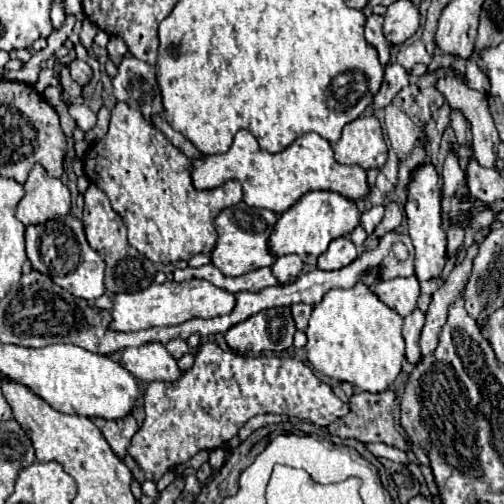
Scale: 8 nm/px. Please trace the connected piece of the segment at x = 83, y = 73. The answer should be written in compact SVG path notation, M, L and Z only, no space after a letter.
M76 58L74 62L70 62L70 74L80 86L86 86L90 82L90 78L92 78L92 68L86 62Z

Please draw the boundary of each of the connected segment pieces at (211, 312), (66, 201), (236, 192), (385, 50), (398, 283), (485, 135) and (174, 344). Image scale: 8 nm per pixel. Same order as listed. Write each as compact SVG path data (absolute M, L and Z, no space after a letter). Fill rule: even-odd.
M166 280L164 284L152 282L146 290L112 296L112 322L108 328L114 332L138 332L154 326L176 326L190 318L214 318L230 314L234 302L234 294L216 288L208 280L188 280L180 284L174 280Z
M34 166L24 190L26 194L16 212L16 218L24 226L44 224L70 214L70 190L62 180L50 178L42 166Z
M124 102L114 106L108 134L84 156L88 180L110 198L112 208L128 228L128 242L154 264L190 260L200 252L210 254L218 240L214 228L216 214L242 200L238 180L230 180L214 190L196 190L184 162L188 158L160 130L148 126L140 110Z
M372 14L372 16L366 20L366 40L378 50L378 54L380 54L380 64L386 66L388 60L390 60L390 44L388 44L388 40L384 38L382 24L384 24L384 18Z
M414 276L410 278L394 278L386 282L376 282L372 292L400 316L408 316L416 308L416 300L420 296L420 286Z
M452 70L446 78L440 78L436 82L436 90L446 98L446 102L450 104L452 110L458 110L462 112L462 116L472 124L472 150L474 150L474 158L478 160L480 166L486 166L486 168L492 168L494 166L494 160L496 160L496 148L498 148L498 130L494 126L494 120L492 120L492 114L488 110L488 102L486 102L486 94L480 94L478 90L472 90L466 80L464 80L464 74L458 72L458 70Z
M176 338L176 340L170 340L170 342L166 344L166 350L168 350L176 360L178 360L178 358L182 358L182 356L188 352L188 346L186 346L184 340Z

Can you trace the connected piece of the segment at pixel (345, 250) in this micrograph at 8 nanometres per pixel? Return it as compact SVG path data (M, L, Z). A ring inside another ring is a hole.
M342 236L342 238L332 240L328 250L324 254L320 254L318 268L320 270L340 270L340 268L352 264L356 258L358 258L358 250L356 250L354 242L348 236Z

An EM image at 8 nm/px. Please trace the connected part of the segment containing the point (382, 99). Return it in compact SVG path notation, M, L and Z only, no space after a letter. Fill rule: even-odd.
M388 64L386 66L386 74L384 74L384 82L378 90L378 94L374 96L372 100L372 106L370 106L370 112L376 112L380 108L386 108L392 104L394 96L404 88L408 86L410 82L410 74L406 68L402 68L400 64Z

